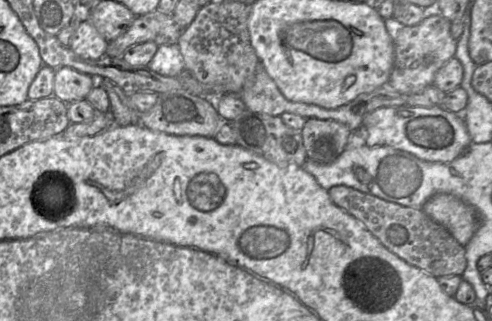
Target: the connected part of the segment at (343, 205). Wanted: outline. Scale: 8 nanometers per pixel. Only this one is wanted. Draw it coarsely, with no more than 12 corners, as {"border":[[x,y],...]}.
{"border":[[346,186],[327,192],[388,250],[436,278],[465,247],[422,208]]}

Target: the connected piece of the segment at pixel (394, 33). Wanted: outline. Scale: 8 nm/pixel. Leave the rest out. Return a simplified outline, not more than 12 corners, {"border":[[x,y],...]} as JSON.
{"border":[[438,12],[385,27],[394,45],[388,85],[415,94],[455,57],[452,22]]}

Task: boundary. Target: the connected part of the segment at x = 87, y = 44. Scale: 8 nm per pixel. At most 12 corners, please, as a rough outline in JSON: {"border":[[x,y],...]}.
{"border":[[82,18],[69,48],[83,60],[105,55],[108,42]]}

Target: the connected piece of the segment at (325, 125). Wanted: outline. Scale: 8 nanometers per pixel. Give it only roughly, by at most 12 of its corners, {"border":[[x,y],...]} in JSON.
{"border":[[306,119],[307,160],[334,162],[351,130],[333,120]]}

